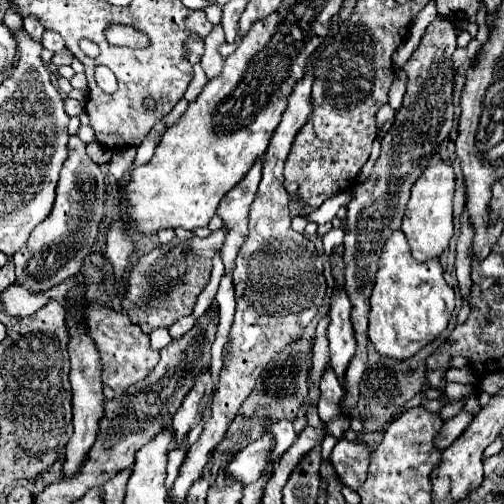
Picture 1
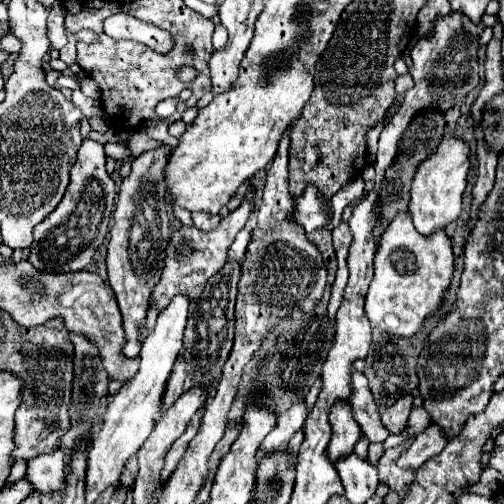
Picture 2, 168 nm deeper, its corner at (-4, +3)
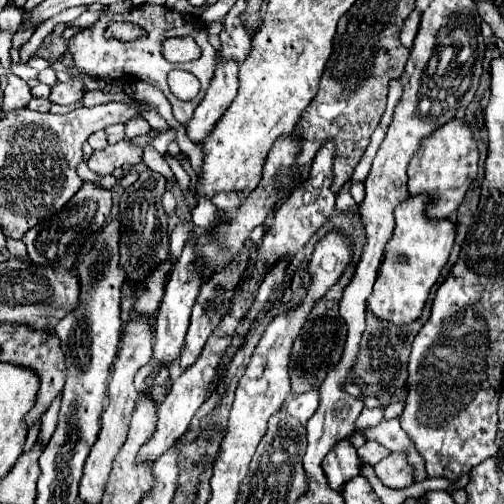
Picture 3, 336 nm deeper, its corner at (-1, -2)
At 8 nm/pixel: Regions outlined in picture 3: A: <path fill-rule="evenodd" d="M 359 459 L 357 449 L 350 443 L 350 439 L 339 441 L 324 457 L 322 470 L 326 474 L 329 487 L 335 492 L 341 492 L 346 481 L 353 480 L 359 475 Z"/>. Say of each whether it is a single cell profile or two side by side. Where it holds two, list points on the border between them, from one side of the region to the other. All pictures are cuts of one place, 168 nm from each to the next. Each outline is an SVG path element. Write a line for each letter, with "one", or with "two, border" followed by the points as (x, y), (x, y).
A: one

